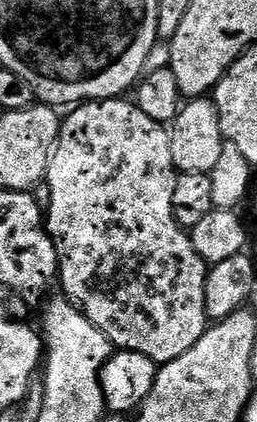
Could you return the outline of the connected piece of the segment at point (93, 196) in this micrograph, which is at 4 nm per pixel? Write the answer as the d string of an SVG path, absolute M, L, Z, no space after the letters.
M115 98L112 100L92 100L83 102L73 109L70 117L61 121L58 130L58 142L54 145L54 153L50 156L44 189L50 195L50 208L45 209L46 233L52 238L56 246L58 259L58 280L61 291L71 304L78 305L82 313L110 339L115 349L124 352L144 354L144 358L152 358L152 362L159 366L180 358L180 354L188 354L196 342L205 334L208 327L206 307L204 306L204 286L208 265L200 254L196 254L196 246L192 242L190 232L176 222L176 214L172 214L172 190L176 190L176 178L179 173L172 162L172 146L167 125L152 122L144 110L138 108L137 103L130 98Z

